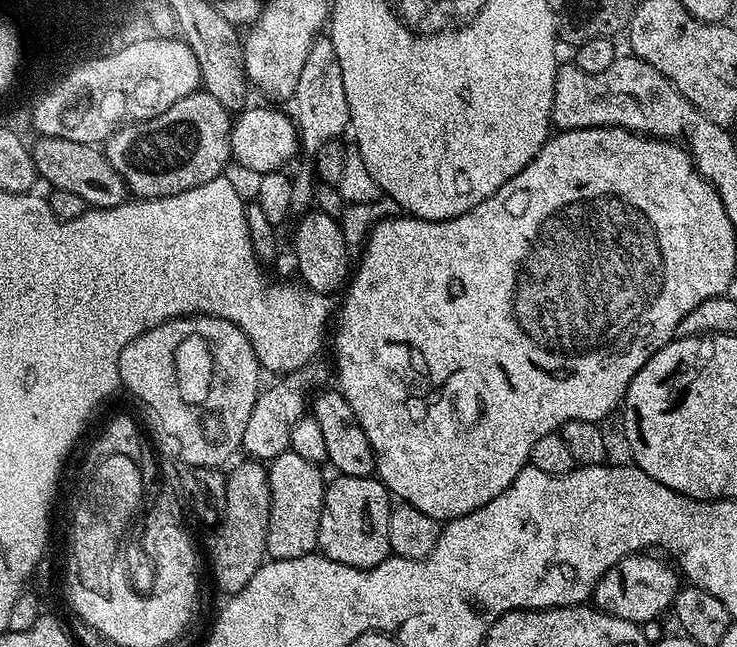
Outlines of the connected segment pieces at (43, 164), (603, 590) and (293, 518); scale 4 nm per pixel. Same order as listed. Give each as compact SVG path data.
M40 136L31 141L32 157L37 177L48 183L49 189L66 190L70 194L78 194L88 208L113 208L125 203L130 193L122 174L110 166L103 151L95 144L70 142L70 138L54 138Z
M647 551L635 552L633 556L627 556L625 560L610 566L610 570L606 570L604 577L596 584L595 607L601 612L641 626L648 620L663 617L675 605L676 593L682 587L682 580L677 569L667 559L664 561L659 558L664 559Z
M289 450L270 461L267 469L270 482L270 526L266 534L268 556L274 560L285 560L315 553L326 487L326 480L320 477L321 465L306 462L306 458Z

